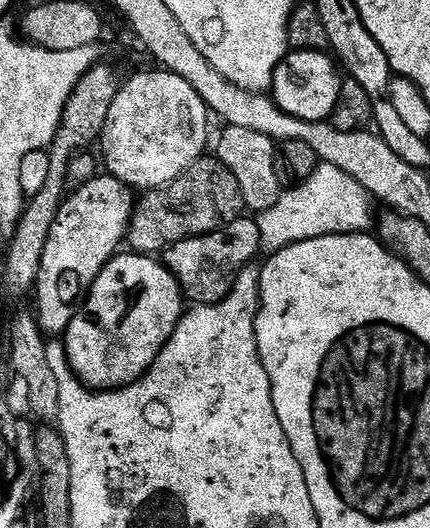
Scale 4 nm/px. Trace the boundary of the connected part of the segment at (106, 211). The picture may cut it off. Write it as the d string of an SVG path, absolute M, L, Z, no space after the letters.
M107 173L97 174L65 198L50 229L46 249L42 249L42 265L34 288L34 314L45 336L63 336L67 332L78 310L75 299L79 300L87 292L102 268L125 246L133 210L133 188Z

